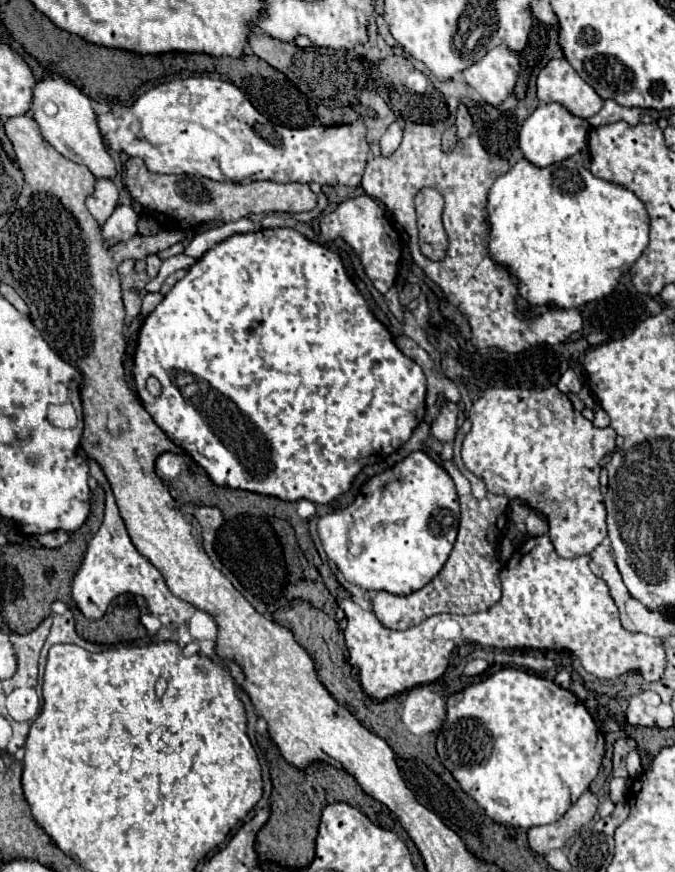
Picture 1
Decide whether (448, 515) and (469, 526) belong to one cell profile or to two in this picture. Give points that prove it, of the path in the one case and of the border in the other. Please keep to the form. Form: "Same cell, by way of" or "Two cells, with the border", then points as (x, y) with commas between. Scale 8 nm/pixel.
Two cells, with the border (419, 590), (424, 588), (426, 584), (429, 584), (442, 571), (444, 564), (448, 561), (457, 538), (461, 518), (459, 498), (454, 481), (442, 466)

